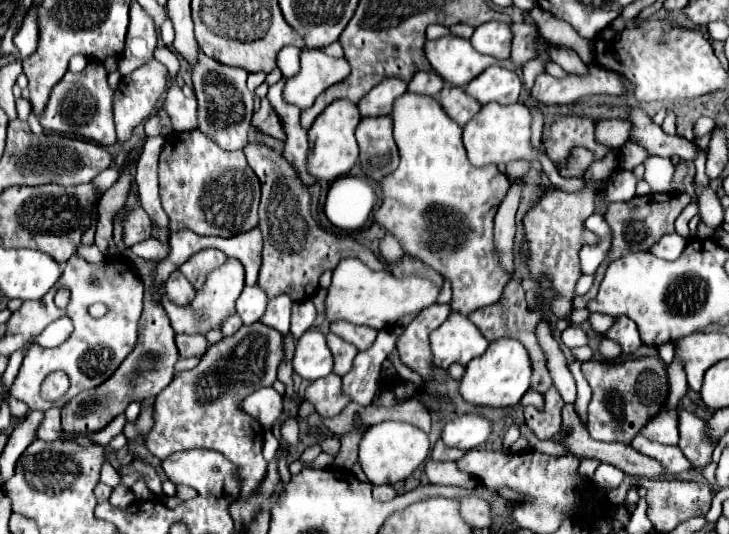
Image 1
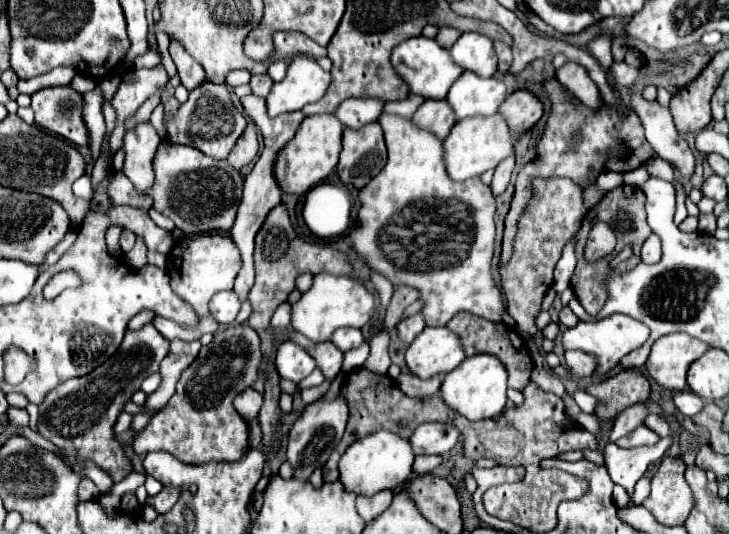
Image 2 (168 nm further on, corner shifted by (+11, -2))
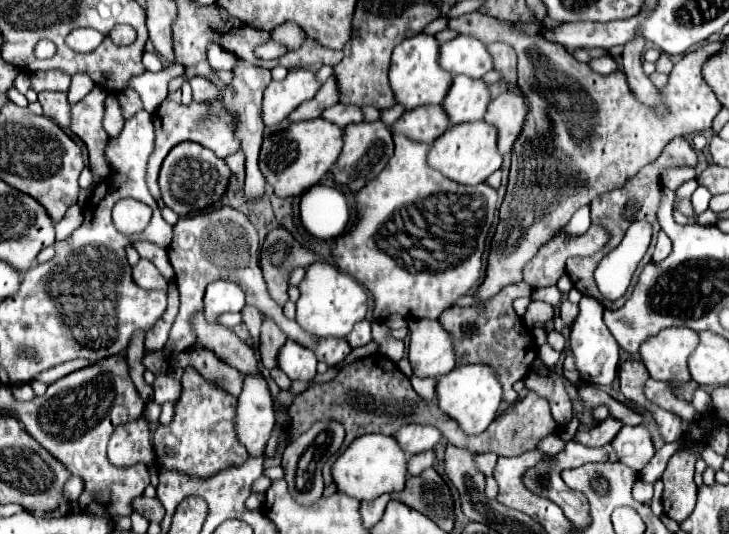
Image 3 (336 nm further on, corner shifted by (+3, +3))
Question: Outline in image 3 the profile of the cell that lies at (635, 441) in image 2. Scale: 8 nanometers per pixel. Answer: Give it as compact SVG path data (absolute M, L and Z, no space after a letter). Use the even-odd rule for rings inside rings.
M625 426L617 432L617 438L611 442L613 450L617 450L617 456L621 458L623 464L629 468L641 470L655 454L651 434L645 430L645 426Z

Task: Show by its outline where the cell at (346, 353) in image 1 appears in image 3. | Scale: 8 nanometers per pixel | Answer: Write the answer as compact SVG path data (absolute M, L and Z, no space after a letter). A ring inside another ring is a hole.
M223 206L215 212L209 214L199 214L199 216L185 216L179 218L177 224L173 226L173 242L167 248L171 266L175 270L175 282L179 288L179 314L177 320L171 328L169 340L165 344L165 354L173 356L179 354L183 350L187 350L189 346L193 346L197 342L195 332L191 328L189 318L203 308L203 294L209 282L213 280L229 280L235 282L237 286L241 286L247 294L247 304L253 304L261 310L263 316L275 320L275 324L287 334L289 340L295 340L297 344L313 350L313 354L317 354L317 360L333 366L337 362L341 362L343 358L349 356L351 346L347 344L347 340L343 338L313 338L311 334L307 334L303 328L299 328L299 324L295 320L285 320L283 318L283 308L277 306L267 292L261 268L259 268L259 236L257 236L257 228L249 222L249 218L245 214L241 214L239 210L231 208L231 206Z

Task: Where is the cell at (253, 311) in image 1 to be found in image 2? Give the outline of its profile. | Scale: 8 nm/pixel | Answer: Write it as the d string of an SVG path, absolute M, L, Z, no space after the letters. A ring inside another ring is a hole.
M221 291L211 299L209 309L219 323L231 325L231 323L235 323L235 317L241 309L241 299L235 291Z

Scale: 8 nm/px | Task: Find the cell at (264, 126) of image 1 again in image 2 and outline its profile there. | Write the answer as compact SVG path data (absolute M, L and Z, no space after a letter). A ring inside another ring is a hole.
M249 121L249 125L245 127L243 135L237 139L231 155L227 157L227 161L235 167L235 169L241 169L245 163L251 163L255 159L259 151L259 143L257 143L257 129L255 129L255 123Z

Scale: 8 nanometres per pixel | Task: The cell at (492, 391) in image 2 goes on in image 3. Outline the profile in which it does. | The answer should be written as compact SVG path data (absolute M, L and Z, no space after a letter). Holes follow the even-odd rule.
M467 364L453 368L449 374L437 378L435 392L441 412L453 418L465 434L481 434L483 430L487 430L501 404L501 384L493 370L483 364Z

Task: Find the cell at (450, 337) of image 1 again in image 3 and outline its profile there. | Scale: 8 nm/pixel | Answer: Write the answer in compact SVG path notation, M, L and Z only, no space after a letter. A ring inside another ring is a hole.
M409 320L409 362L413 376L439 378L455 368L453 344L437 320Z

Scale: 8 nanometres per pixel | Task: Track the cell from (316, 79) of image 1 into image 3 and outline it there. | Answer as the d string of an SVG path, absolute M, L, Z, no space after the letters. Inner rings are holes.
M293 68L285 80L271 82L263 92L261 118L265 126L275 126L305 100L313 98L321 88L311 68Z

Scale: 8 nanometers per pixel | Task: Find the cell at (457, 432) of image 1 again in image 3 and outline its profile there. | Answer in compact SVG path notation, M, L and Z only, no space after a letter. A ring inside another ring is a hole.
M409 424L397 430L393 438L397 438L397 444L401 446L401 450L405 450L405 454L413 456L425 450L431 450L437 442L441 442L441 432L435 426Z

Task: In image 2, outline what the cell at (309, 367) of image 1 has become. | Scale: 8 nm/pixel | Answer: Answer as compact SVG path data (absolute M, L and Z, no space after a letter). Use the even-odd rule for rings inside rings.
M283 341L277 349L277 371L283 379L299 383L315 369L315 359L297 343Z

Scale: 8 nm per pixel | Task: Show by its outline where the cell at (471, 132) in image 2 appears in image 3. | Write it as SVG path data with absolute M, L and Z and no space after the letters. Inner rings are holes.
M469 122L469 124L457 124L449 128L443 136L439 136L429 154L427 162L433 166L433 170L439 170L445 174L445 178L459 182L459 184L481 184L491 176L495 170L501 168L501 154L497 150L497 130L495 126L489 126L487 122Z

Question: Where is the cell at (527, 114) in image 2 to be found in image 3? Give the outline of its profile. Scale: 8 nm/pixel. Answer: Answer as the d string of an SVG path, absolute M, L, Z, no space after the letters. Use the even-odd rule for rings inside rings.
M507 90L489 102L485 122L497 126L497 148L501 154L511 152L511 146L523 128L525 114L527 106L517 92Z

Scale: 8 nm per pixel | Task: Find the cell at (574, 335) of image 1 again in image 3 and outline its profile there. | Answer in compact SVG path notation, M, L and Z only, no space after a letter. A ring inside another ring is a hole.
M533 300L523 316L525 324L527 326L533 326L533 324L547 324L549 320L553 320L553 306L547 304L547 302L539 302L539 300Z

